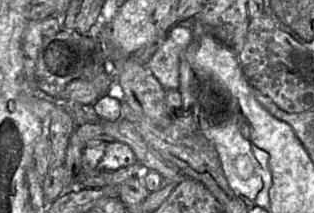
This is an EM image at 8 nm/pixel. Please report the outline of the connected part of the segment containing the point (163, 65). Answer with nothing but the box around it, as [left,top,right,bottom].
[146,24,193,90]

